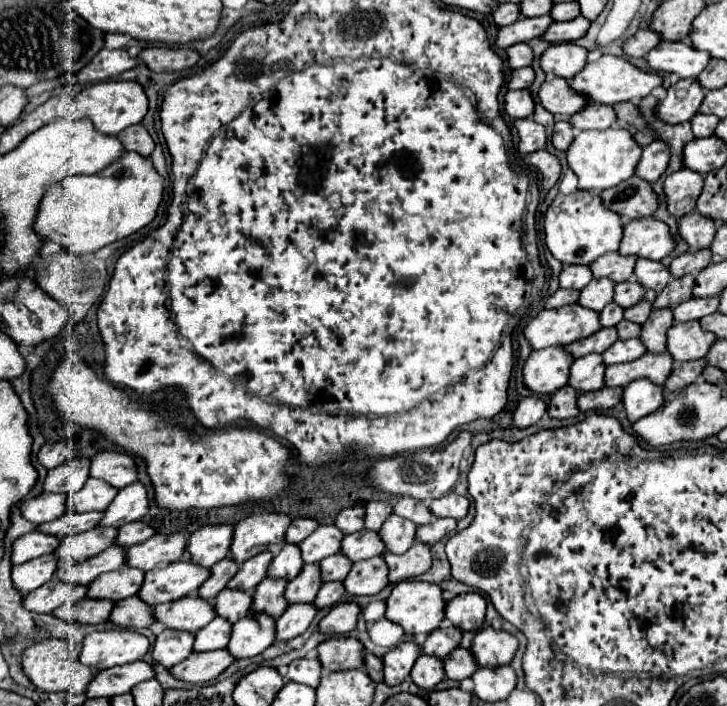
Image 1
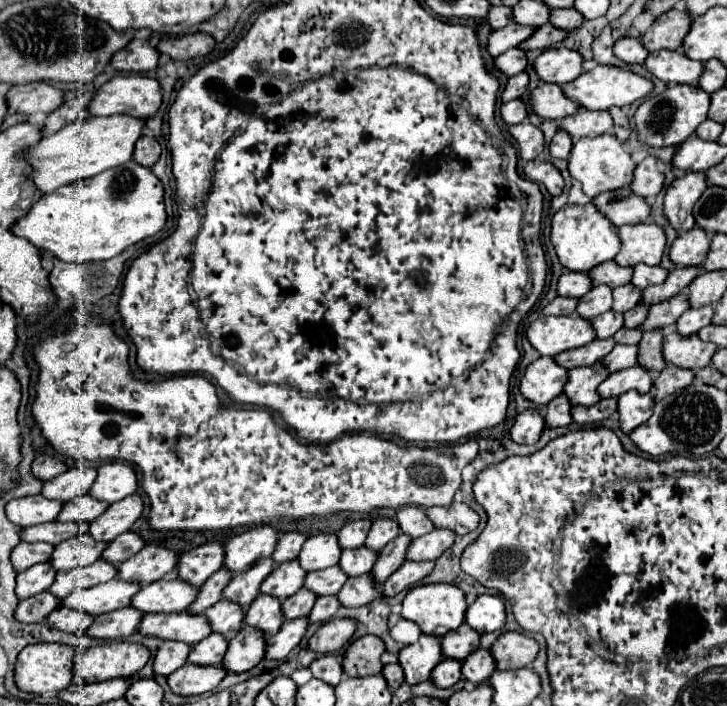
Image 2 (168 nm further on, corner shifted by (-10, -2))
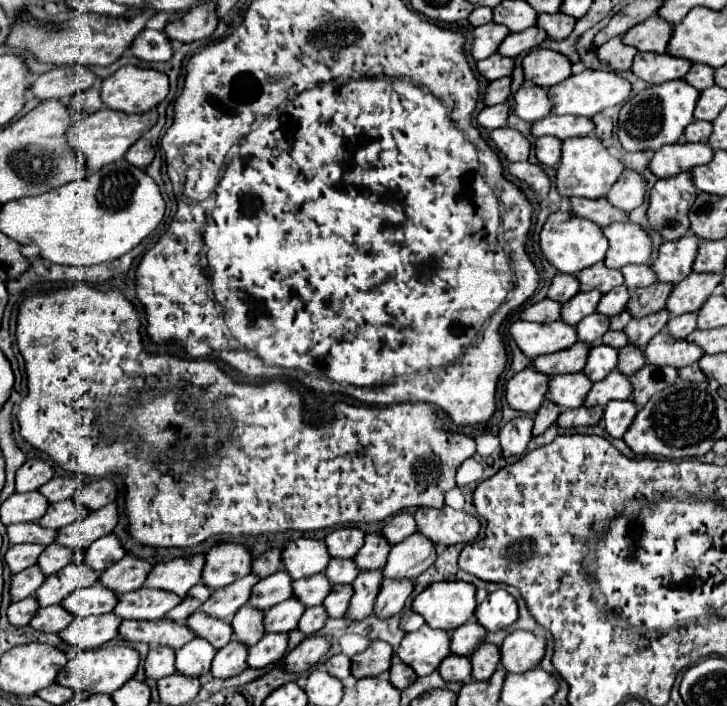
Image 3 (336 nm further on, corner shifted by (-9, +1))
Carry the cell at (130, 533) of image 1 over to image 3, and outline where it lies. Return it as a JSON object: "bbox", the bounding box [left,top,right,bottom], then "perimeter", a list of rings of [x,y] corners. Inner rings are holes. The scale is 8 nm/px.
{"bbox":[74,534,126,572],"perimeter":[[[108,534],[108,536],[102,536],[98,538],[90,548],[82,550],[82,552],[74,552],[74,562],[78,564],[84,564],[88,568],[94,568],[96,572],[102,572],[106,570],[110,564],[118,562],[118,558],[122,558],[126,552],[124,548],[120,546],[120,540],[116,534]]]}

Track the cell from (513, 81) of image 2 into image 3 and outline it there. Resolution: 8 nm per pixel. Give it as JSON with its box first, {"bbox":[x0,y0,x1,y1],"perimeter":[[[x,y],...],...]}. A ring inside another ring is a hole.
{"bbox":[484,78,510,106],"perimeter":[[[502,78],[502,80],[494,80],[488,84],[486,94],[484,94],[484,104],[486,106],[496,106],[500,102],[506,102],[506,98],[510,96],[510,78]]]}

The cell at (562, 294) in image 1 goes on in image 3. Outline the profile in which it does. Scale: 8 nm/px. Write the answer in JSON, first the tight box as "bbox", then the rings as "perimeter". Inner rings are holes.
{"bbox":[520,298,562,322],"perimeter":[[[544,298],[542,302],[528,306],[520,314],[520,318],[528,320],[528,322],[554,322],[554,320],[560,320],[560,308],[562,308],[562,304],[558,304],[550,298]]]}

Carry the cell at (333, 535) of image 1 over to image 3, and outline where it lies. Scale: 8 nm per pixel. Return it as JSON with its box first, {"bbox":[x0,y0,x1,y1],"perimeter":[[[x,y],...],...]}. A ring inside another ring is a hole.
{"bbox":[282,538,330,580],"perimeter":[[[298,538],[282,550],[282,564],[292,580],[308,578],[322,572],[328,560],[330,554],[326,552],[324,540]]]}

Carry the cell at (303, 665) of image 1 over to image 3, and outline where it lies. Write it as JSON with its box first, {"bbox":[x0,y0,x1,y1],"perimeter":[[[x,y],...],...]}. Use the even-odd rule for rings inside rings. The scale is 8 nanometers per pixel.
{"bbox":[324,654,350,680],"perimeter":[[[336,654],[336,656],[332,656],[330,660],[324,662],[324,668],[326,668],[332,676],[344,680],[344,678],[350,676],[350,658],[348,658],[346,654]]]}

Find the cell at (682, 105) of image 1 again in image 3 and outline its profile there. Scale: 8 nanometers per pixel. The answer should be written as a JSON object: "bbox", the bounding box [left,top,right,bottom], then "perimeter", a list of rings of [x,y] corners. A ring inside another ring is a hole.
{"bbox":[618,80,700,152],"perimeter":[[[672,80],[666,84],[658,84],[658,86],[646,86],[642,92],[630,96],[618,112],[618,140],[620,140],[622,148],[628,152],[656,152],[658,148],[662,148],[666,144],[678,142],[684,128],[690,122],[694,122],[692,112],[694,112],[698,96],[700,96],[700,92],[696,88],[692,88],[690,84],[686,84],[684,80]]]}

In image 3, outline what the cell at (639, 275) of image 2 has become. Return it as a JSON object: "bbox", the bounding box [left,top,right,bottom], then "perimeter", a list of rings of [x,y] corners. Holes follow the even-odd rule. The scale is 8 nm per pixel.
{"bbox":[620,264,656,292],"perimeter":[[[628,264],[620,272],[624,274],[624,284],[626,284],[626,288],[630,292],[634,288],[646,288],[646,286],[650,286],[650,284],[656,282],[654,272],[650,270],[650,266],[634,266],[634,264]]]}

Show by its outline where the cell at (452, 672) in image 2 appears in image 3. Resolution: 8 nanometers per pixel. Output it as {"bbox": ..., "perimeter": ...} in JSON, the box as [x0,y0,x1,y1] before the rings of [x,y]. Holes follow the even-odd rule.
{"bbox":[438,654,472,682],"perimeter":[[[452,654],[446,660],[442,660],[442,664],[438,666],[438,672],[446,682],[466,682],[472,674],[472,662],[468,656]]]}

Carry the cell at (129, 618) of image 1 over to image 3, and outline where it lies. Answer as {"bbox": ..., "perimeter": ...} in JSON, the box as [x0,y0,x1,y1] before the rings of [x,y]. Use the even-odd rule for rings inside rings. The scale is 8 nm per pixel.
{"bbox":[58,612,122,650],"perimeter":[[[112,612],[102,614],[102,616],[74,618],[70,626],[58,632],[58,636],[68,644],[78,646],[80,650],[92,650],[92,648],[100,648],[102,644],[118,636],[120,622],[122,620],[118,620],[118,616],[114,616]]]}

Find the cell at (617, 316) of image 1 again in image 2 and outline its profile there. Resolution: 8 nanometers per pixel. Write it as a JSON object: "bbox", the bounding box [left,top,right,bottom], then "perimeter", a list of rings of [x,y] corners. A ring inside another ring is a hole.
{"bbox":[593,311,623,339],"perimeter":[[[607,311],[607,313],[599,315],[597,319],[593,319],[593,327],[595,327],[595,333],[599,339],[613,337],[623,327],[623,313]]]}

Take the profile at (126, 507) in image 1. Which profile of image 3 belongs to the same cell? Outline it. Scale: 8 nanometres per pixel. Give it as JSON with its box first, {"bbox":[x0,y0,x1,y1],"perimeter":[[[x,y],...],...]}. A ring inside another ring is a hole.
{"bbox":[54,504,118,550],"perimeter":[[[108,504],[96,512],[88,512],[84,518],[58,530],[54,544],[62,544],[72,550],[86,550],[94,540],[108,536],[118,522],[116,504]]]}

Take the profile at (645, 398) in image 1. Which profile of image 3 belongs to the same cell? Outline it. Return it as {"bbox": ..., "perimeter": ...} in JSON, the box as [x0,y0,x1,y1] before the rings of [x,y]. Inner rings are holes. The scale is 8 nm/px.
{"bbox":[604,400,636,438],"perimeter":[[[614,400],[604,408],[604,428],[612,438],[622,438],[626,428],[632,424],[636,416],[636,404],[632,400]]]}

